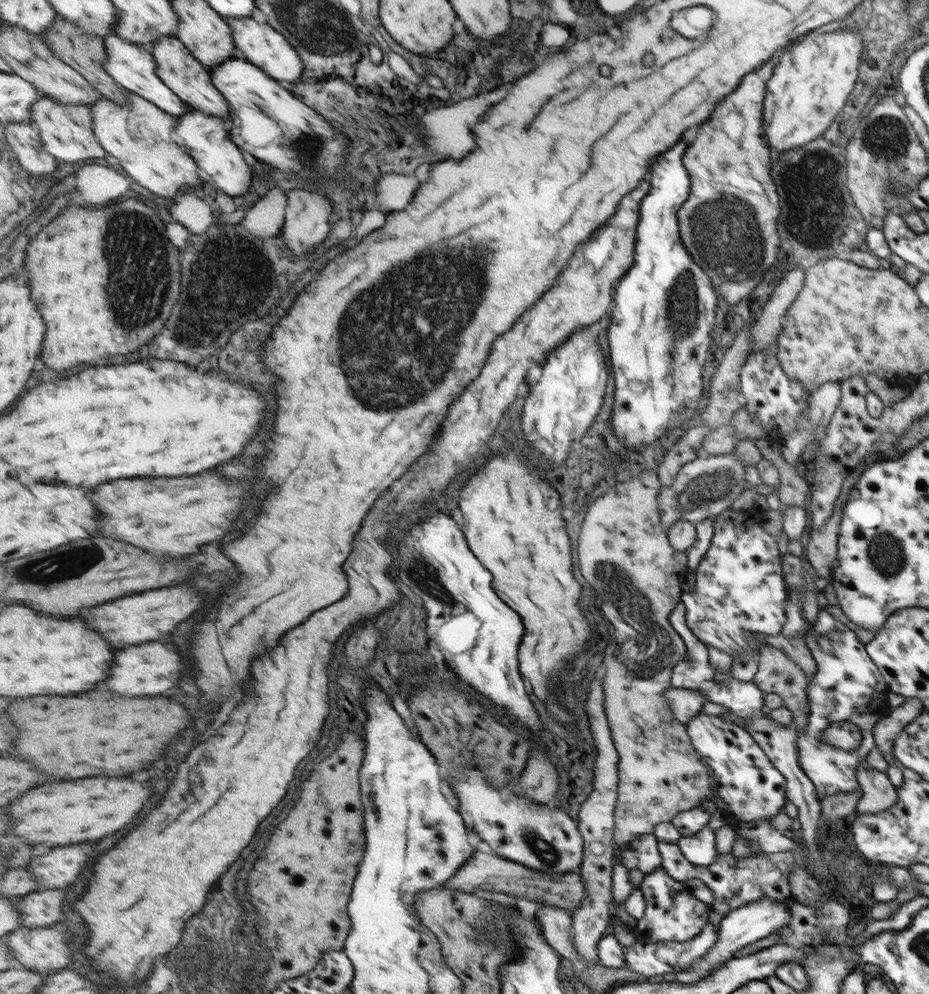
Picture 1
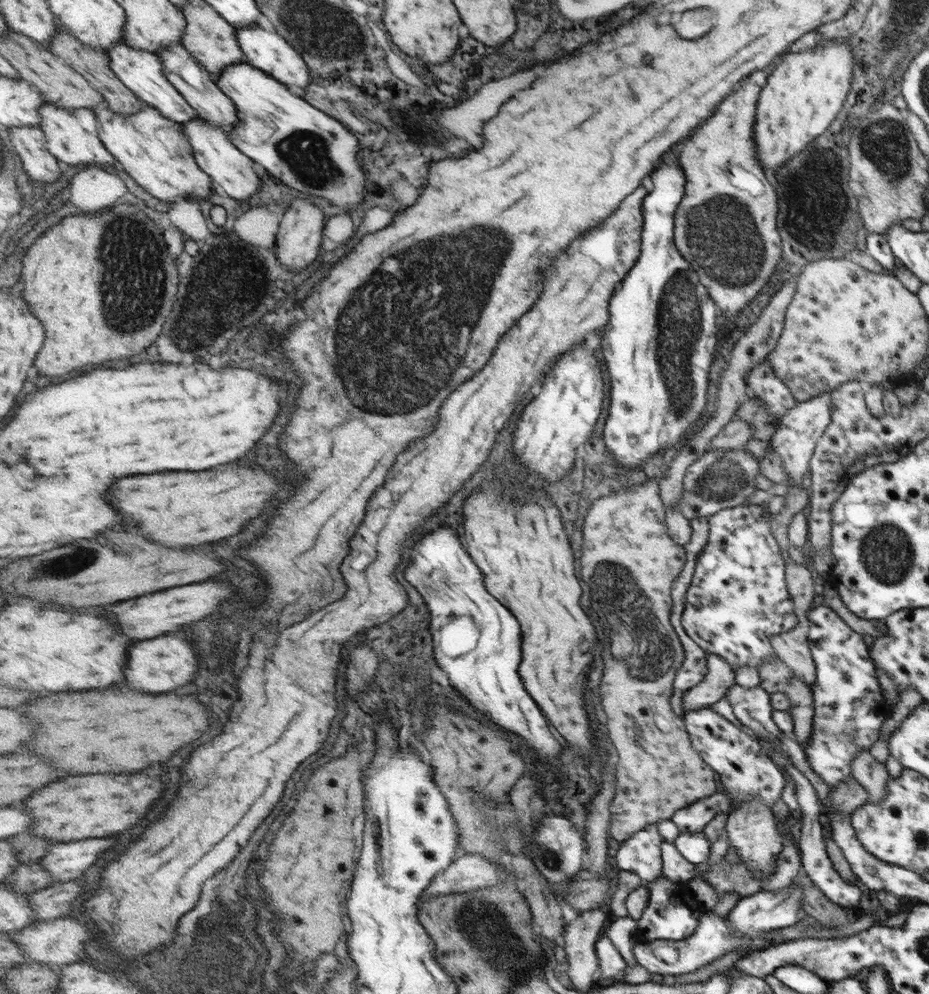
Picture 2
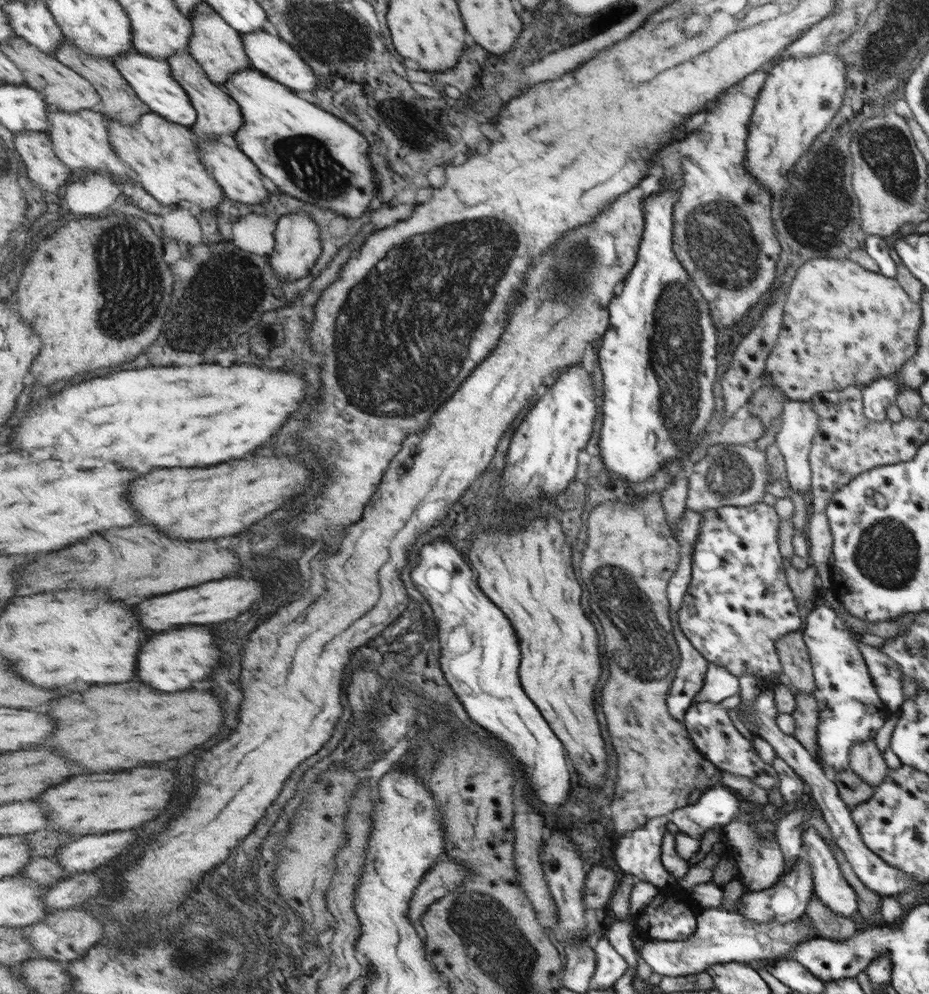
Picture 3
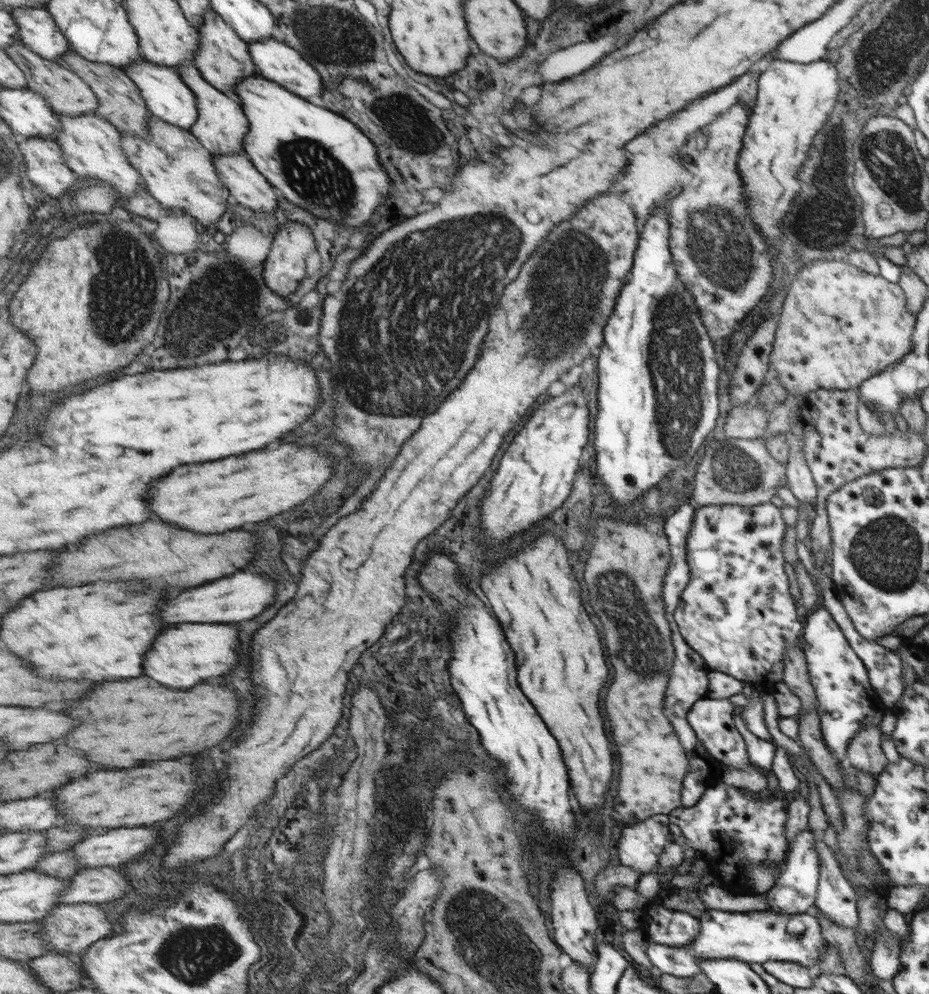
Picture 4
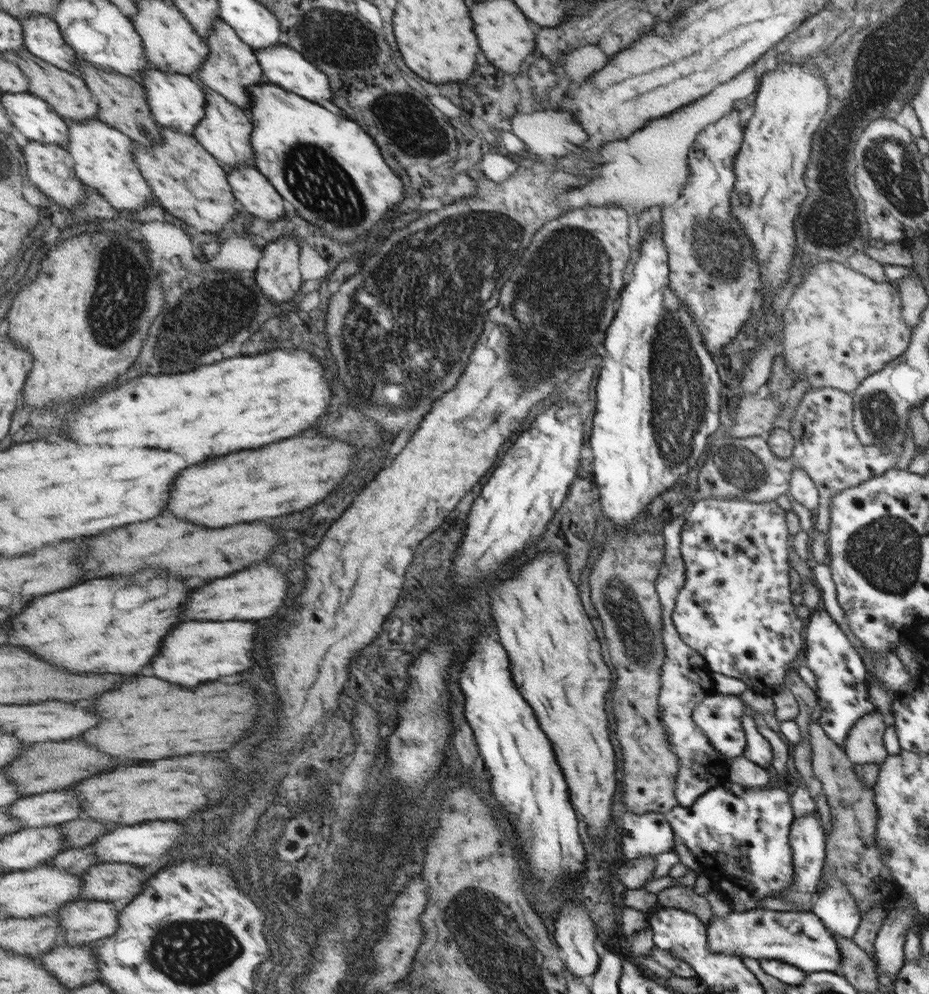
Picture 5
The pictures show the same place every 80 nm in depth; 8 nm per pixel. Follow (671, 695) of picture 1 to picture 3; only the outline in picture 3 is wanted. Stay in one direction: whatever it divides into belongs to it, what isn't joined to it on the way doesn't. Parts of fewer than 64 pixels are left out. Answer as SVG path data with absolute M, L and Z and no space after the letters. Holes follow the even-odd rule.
M708 662L707 672L700 692L693 697L693 703L719 703L725 698L737 695L739 692L738 678L729 674L723 666Z

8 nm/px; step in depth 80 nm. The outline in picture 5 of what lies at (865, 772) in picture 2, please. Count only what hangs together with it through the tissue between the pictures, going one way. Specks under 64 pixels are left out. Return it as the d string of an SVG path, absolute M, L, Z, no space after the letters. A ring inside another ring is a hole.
M878 712L863 715L853 724L843 748L853 765L877 764L880 766L886 760L887 751L883 744L884 729L882 714Z

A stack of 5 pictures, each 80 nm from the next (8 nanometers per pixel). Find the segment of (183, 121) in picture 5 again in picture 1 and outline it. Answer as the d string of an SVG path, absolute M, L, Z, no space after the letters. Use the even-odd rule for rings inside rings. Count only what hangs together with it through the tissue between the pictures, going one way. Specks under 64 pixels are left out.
M117 34L109 35L105 38L105 43L108 51L108 61L104 64L104 67L119 84L129 89L130 92L137 93L143 98L149 99L169 114L175 115L184 121L184 114L190 113L193 107L183 101L178 94L175 94L161 80L157 70L158 64L156 63L156 58L152 55L149 47L126 41Z

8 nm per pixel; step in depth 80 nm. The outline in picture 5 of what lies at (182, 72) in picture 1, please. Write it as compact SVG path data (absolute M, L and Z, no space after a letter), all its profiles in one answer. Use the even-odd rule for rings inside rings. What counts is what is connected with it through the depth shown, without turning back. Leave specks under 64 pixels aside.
M198 74L191 75L206 92L206 109L204 119L196 126L194 136L225 168L241 168L255 164L256 157L252 145L253 123L248 112L231 102L225 95L209 88Z

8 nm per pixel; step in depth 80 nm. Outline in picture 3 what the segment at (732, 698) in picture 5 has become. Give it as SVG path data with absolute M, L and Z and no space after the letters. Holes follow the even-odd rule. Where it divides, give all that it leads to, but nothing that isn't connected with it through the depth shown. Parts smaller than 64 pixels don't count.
M697 702L688 707L688 711L684 714L683 725L688 731L688 738L696 744L697 750L701 750L701 754L722 773L727 773L735 777L749 779L749 783L762 788L763 790L771 790L778 788L779 778L771 764L766 763L754 749L752 742L745 739L733 727L727 710L723 709L718 703Z

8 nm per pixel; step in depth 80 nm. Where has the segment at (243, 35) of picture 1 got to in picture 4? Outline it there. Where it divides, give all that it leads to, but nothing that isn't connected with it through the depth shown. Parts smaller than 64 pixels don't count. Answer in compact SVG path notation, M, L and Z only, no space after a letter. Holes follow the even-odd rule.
M277 37L249 43L252 59L256 63L259 74L266 79L279 83L295 94L301 94L303 98L308 100L309 96L319 96L323 92L321 74L297 50L293 50L291 46L287 46L283 42L277 42L275 38Z

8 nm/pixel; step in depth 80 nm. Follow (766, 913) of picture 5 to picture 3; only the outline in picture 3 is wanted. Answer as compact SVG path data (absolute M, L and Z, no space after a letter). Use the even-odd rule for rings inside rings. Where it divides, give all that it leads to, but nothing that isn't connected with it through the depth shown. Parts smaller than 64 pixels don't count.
M699 909L696 915L696 930L684 941L646 941L638 948L638 955L643 962L661 976L694 975L706 970L708 966L721 962L745 963L757 959L787 958L788 954L801 941L815 937L807 933L811 922L803 921L802 927L798 920L789 923L753 923L738 914L735 910Z

